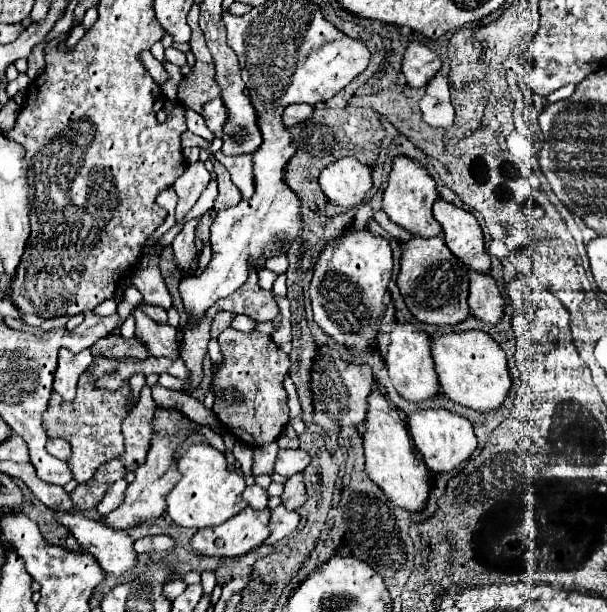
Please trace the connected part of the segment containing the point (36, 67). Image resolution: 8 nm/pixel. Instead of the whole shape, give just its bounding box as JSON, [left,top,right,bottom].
[28,40,46,80]

